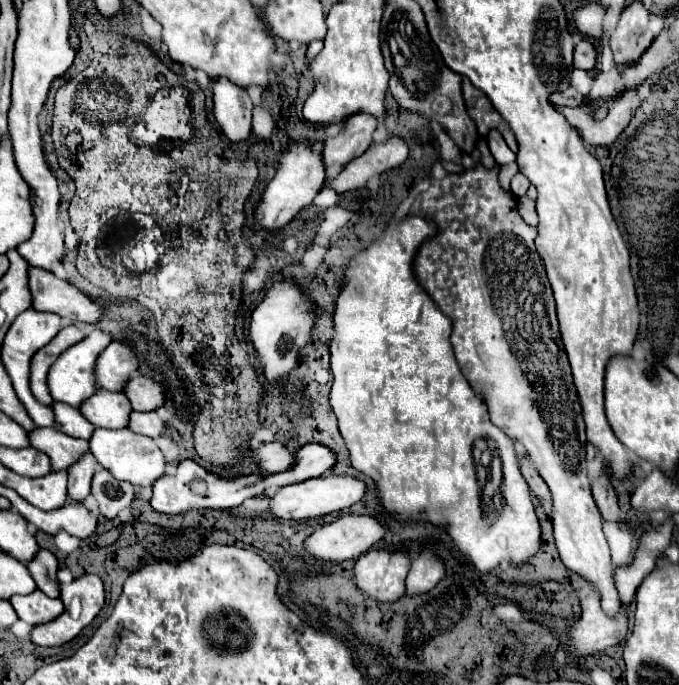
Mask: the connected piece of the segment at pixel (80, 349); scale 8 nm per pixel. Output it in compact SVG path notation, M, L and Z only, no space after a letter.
M94 329L86 339L82 339L80 343L70 347L64 355L60 355L60 359L52 365L52 369L48 373L48 387L56 401L68 403L72 407L80 407L80 403L84 403L84 399L90 399L100 389L100 385L96 383L96 377L94 377L94 367L96 367L96 359L110 345L110 341L112 341L110 335L106 335L100 329Z

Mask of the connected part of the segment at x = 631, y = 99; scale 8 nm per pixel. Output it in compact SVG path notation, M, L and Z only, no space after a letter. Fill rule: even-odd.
M660 73L658 75L654 75L654 77L650 77L650 79L646 79L646 81L642 81L640 85L636 85L636 87L626 87L626 89L622 89L614 99L610 99L610 101L604 101L604 99L600 99L600 101L584 101L584 103L580 103L580 105L576 105L576 107L568 107L568 105L554 105L564 117L566 117L566 121L578 131L578 135L582 135L582 141L586 143L586 145L590 145L590 147L610 147L610 143L612 141L616 141L618 137L620 137L620 133L628 127L628 123L630 123L630 119L634 117L634 111L642 105L642 101L644 99L648 99L648 95L652 93L652 87L656 87L656 85L660 85ZM598 109L606 109L606 115L602 117L602 119L596 119L594 117L594 113L598 111Z

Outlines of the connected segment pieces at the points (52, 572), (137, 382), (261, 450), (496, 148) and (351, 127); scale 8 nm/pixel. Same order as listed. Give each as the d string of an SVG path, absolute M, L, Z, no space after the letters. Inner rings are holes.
M40 549L38 555L26 563L38 589L42 593L46 593L48 597L58 597L60 595L60 585L58 585L58 579L56 579L56 573L58 573L58 561L56 557L46 551L46 549Z
M138 371L130 376L124 393L128 395L134 411L154 411L166 403L164 387Z
M266 443L262 447L256 447L250 451L250 455L258 461L258 465L270 473L280 473L292 467L294 455L292 451L282 443Z
M496 129L490 131L488 145L490 145L490 151L492 151L492 155L494 155L494 159L496 159L498 165L508 165L508 163L516 160L515 153L510 151L510 147L506 145L506 141L502 139L502 135Z
M356 113L348 117L346 129L340 135L328 139L322 149L326 167L330 167L332 163L346 165L358 155L362 155L372 145L372 135L376 127L378 127L378 119L374 115Z

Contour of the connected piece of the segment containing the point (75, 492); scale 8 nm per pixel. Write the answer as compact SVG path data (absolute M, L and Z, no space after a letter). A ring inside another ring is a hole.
M86 453L84 459L80 459L76 465L70 467L68 471L68 499L82 503L90 495L90 481L96 471L98 463L96 459Z

